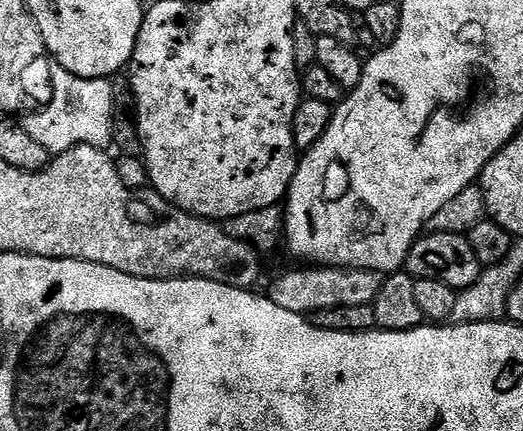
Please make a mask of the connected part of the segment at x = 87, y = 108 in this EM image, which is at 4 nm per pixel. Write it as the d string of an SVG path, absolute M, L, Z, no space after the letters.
M58 66L52 69L51 101L40 112L22 121L24 130L53 154L68 152L82 144L106 149L111 140L111 115L115 112L112 81L77 78Z

